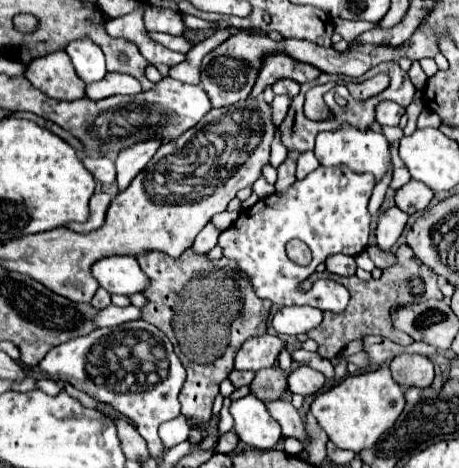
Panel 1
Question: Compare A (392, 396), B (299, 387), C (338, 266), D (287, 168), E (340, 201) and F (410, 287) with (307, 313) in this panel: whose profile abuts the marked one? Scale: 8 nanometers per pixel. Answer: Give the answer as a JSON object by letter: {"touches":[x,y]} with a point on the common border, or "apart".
{"A":"apart","B":"apart","C":"apart","D":"apart","E":{"touches":[303,305]},"F":{"touches":[318,325]}}

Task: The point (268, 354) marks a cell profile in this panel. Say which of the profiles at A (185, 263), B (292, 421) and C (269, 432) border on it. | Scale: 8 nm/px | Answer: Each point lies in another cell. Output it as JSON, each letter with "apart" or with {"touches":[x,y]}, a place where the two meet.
{"A":{"touches":[241,346]},"B":"apart","C":"apart"}

